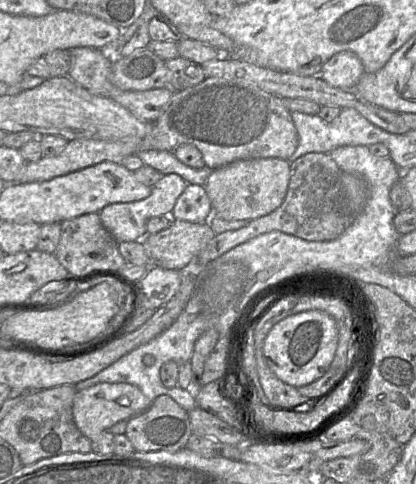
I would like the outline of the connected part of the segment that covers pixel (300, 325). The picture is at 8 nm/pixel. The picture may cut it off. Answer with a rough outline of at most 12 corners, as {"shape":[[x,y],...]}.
{"shape":[[309,310],[276,323],[271,371],[296,388],[329,369],[335,321]]}

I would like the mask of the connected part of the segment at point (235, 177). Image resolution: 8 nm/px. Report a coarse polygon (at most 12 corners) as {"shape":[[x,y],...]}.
{"shape":[[237,160],[213,169],[213,214],[253,220],[277,209],[290,162]]}

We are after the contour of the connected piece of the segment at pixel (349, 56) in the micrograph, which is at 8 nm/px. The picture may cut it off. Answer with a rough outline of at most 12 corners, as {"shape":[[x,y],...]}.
{"shape":[[345,50],[326,61],[319,76],[353,90],[364,73],[360,58]]}

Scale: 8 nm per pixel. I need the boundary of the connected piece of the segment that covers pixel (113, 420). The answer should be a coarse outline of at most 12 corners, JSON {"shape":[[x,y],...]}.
{"shape":[[129,383],[76,391],[73,420],[90,441],[151,404]]}

